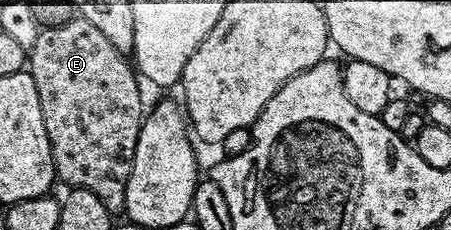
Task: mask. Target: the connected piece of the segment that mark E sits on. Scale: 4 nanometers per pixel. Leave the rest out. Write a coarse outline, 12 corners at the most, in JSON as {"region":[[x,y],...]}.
{"region":[[93,22],[39,29],[56,177],[122,213],[145,115]]}

